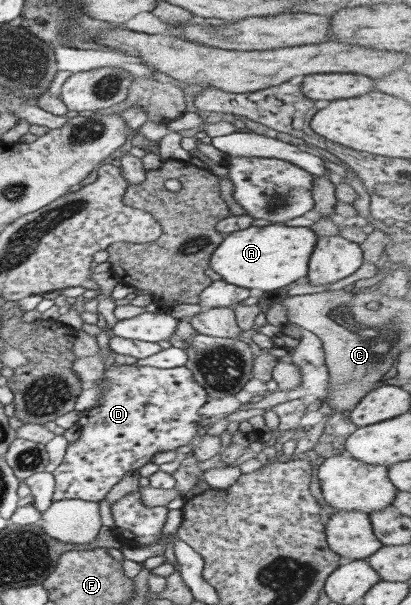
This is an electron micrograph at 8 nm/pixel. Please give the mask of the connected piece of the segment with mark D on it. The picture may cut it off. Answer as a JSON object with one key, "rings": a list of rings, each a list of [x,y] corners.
{"rings":[[[112,363],[103,371],[97,384],[103,391],[97,403],[91,408],[79,411],[77,424],[78,436],[67,444],[61,464],[51,472],[55,487],[51,501],[64,499],[82,499],[98,502],[106,492],[115,487],[128,473],[151,463],[151,458],[158,452],[175,451],[186,446],[203,431],[199,408],[209,400],[205,389],[199,386],[193,375],[184,366],[175,368],[153,368],[153,366],[135,366]]]}

